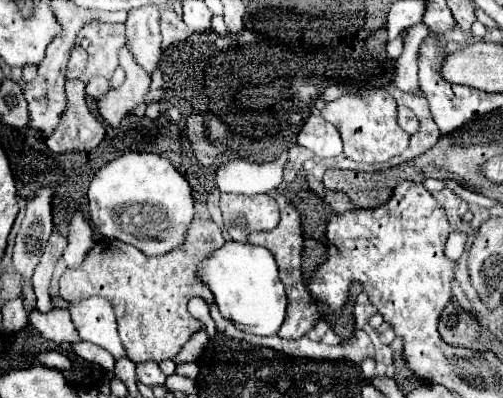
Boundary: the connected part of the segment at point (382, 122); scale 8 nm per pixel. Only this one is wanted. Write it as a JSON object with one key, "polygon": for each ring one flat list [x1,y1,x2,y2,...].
{"polygon":[[365,89,359,95,345,95,337,101,331,101,325,105,325,109,321,111,321,115,325,119,329,119,331,125,335,125,341,133,343,139,343,149,345,149,345,156,353,161,361,161,361,163,369,164,369,172,371,172,371,165,379,165,379,163,387,163,389,159,401,155,407,147,409,147,409,135,399,127,397,123,397,103,395,99,385,91,385,89]]}

